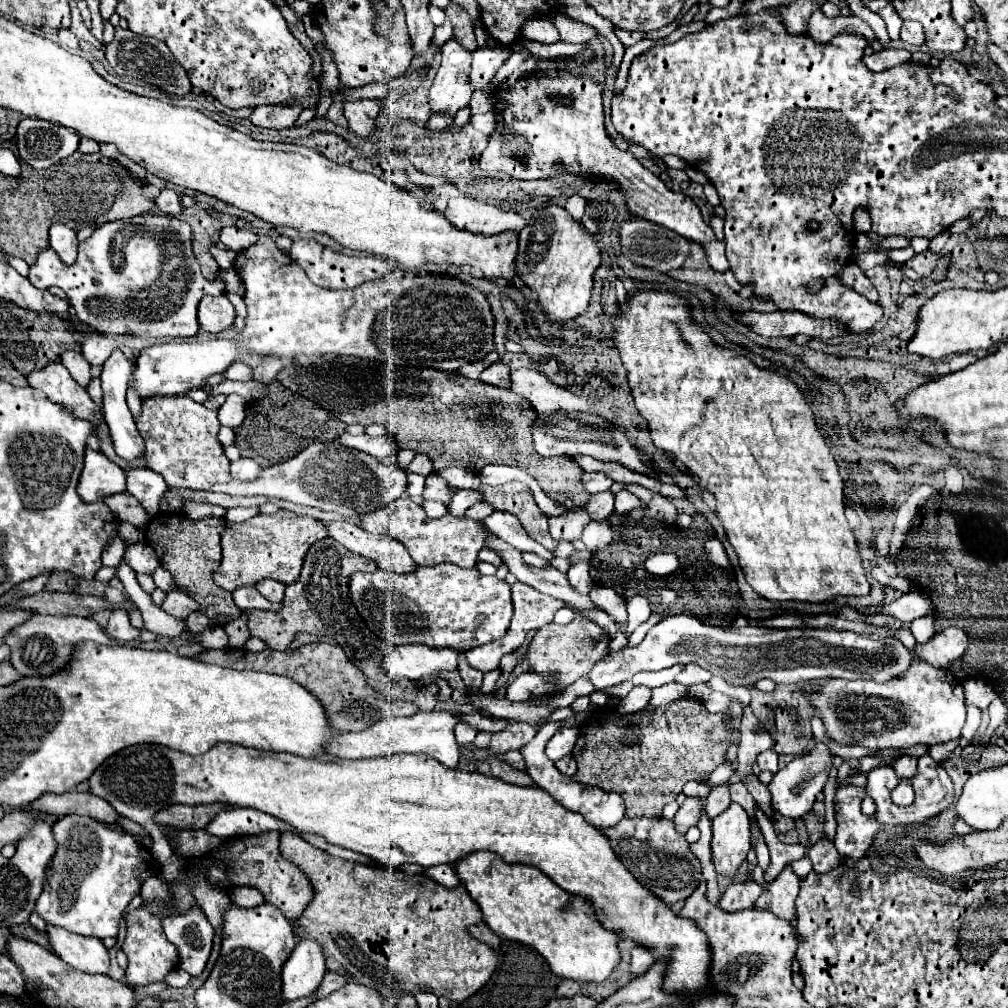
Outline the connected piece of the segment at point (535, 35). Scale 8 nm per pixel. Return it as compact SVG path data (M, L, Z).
M539 16L539 18L531 20L529 30L527 30L527 38L537 40L537 42L545 42L545 44L553 44L553 42L559 42L559 32L549 18Z

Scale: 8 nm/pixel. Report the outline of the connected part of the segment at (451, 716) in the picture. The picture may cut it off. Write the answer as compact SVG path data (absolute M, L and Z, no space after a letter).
M431 710L431 712L417 712L411 718L379 720L363 732L339 734L331 742L331 754L347 760L361 760L361 758L383 758L403 752L421 752L449 768L455 768L459 764L459 746L455 739L454 728L459 722L459 716L461 712Z

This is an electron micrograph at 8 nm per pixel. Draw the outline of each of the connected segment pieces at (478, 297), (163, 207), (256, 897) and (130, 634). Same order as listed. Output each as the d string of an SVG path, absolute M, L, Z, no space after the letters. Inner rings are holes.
M261 234L259 240L247 250L239 252L233 262L235 272L245 284L245 304L247 318L245 328L231 338L215 338L201 342L169 342L145 348L133 372L133 388L139 398L153 396L179 396L189 390L197 390L213 374L225 372L231 364L241 362L243 356L275 356L275 358L295 358L297 354L333 354L333 356L355 356L363 360L387 362L393 366L417 366L453 372L463 364L483 360L493 350L493 330L495 318L491 306L483 292L475 286L447 274L411 274L395 280L369 280L353 290L329 290L317 288L303 268L283 252L273 236Z
M161 190L161 196L155 198L155 204L159 206L161 212L171 214L171 216L177 216L177 214L183 212L183 206L181 206L181 200L179 200L179 194L173 192L173 190Z
M233 888L229 896L231 896L231 902L239 908L257 908L259 904L263 904L261 892L253 888Z
M121 610L121 612L113 612L107 624L107 632L111 634L111 638L119 638L123 642L135 642L139 638L139 630L135 630L129 624L129 616Z

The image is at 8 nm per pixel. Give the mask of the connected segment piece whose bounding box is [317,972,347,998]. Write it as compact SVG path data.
M327 972L327 974L325 974L325 978L323 978L323 982L321 982L321 986L319 986L319 990L317 990L317 998L323 998L323 996L325 996L325 994L329 994L331 990L341 988L345 982L347 982L347 980L345 980L345 976L343 976L343 974Z

